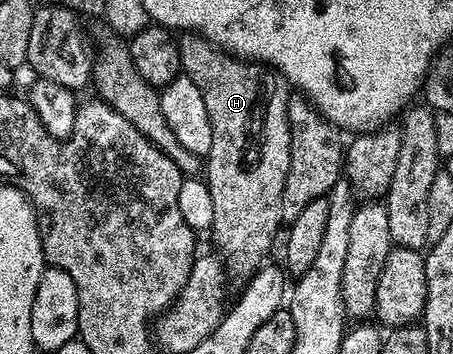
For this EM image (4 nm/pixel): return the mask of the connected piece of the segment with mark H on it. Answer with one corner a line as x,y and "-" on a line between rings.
195,33
179,36
178,53
181,72
188,75
198,89
202,89
202,101
206,101
206,113
210,113
210,129
214,129
214,145
210,145
210,153
206,157
206,182
211,200
214,201
210,236
216,242
215,250
227,274
244,281
261,270
265,262
263,259
267,257
276,234
282,231
282,189
290,169
290,84
271,66
237,59
223,47
216,47
210,40

